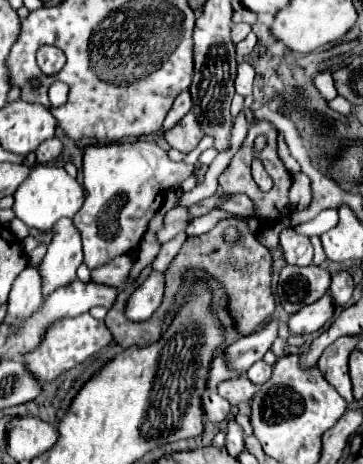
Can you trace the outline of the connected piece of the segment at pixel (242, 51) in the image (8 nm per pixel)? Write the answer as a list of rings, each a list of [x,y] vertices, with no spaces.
[[[250,32],[242,42],[236,44],[236,52],[238,52],[238,56],[246,56],[254,50],[254,46],[256,46],[256,34]]]

